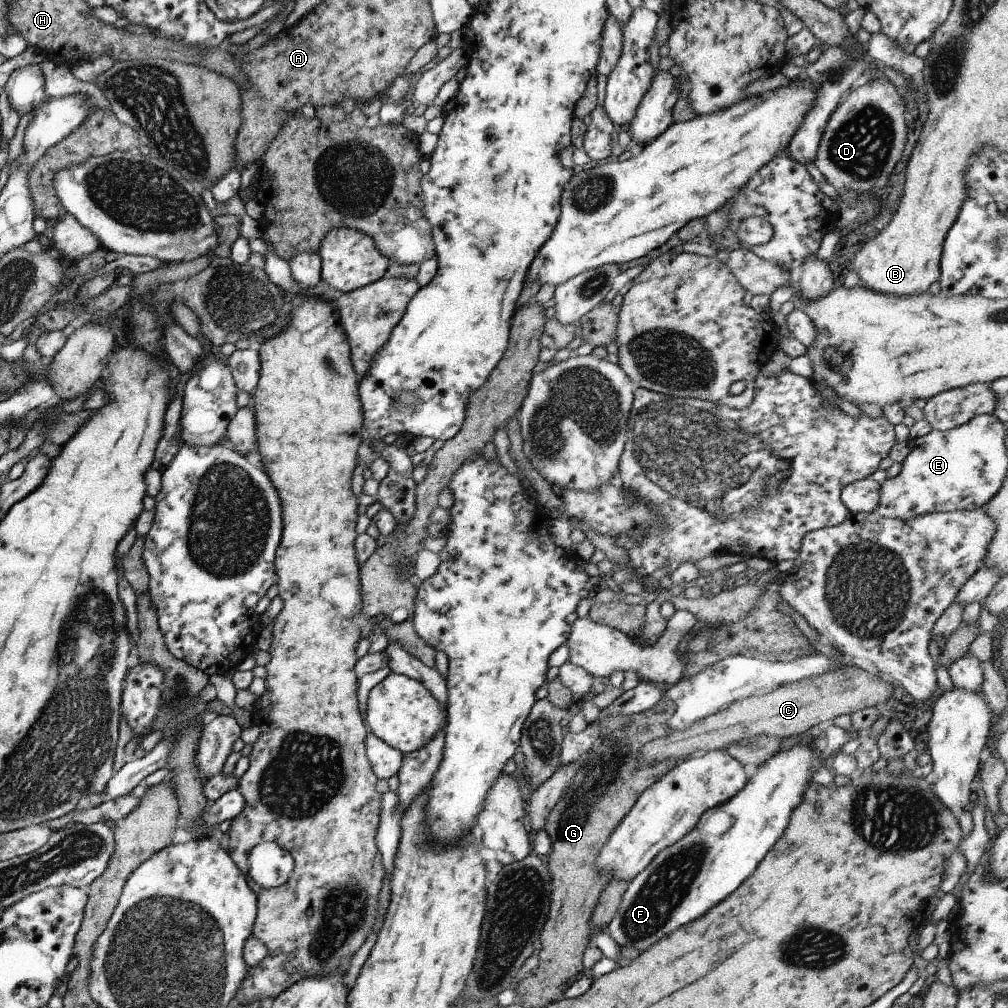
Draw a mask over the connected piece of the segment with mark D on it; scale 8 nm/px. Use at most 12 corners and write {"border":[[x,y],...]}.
{"border":[[873,77],[833,110],[813,163],[880,192],[906,142],[905,95]]}

